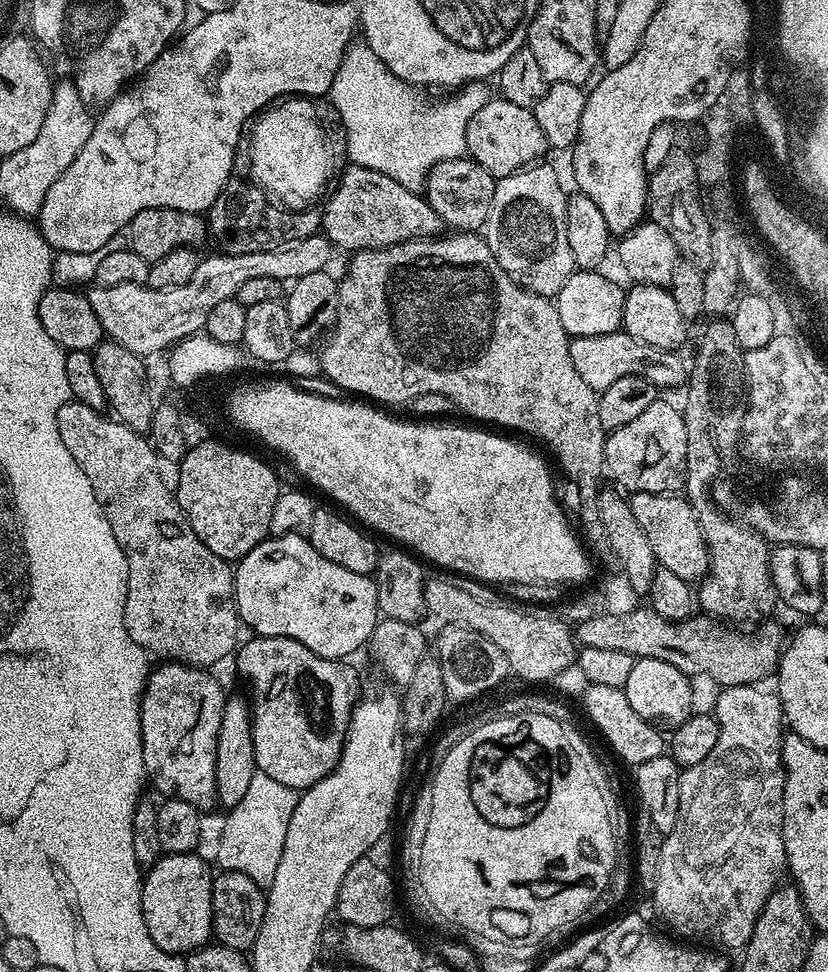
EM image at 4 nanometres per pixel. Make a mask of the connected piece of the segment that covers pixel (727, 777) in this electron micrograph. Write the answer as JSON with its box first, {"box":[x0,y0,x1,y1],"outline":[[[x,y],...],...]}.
{"box":[650,684,788,949],"outline":[[[739,684],[733,688],[721,687],[716,696],[714,715],[718,726],[718,744],[698,766],[690,766],[680,773],[678,786],[678,822],[674,830],[664,836],[664,844],[660,848],[658,858],[656,885],[650,893],[650,899],[656,903],[656,912],[680,936],[689,936],[692,942],[705,940],[705,945],[721,944],[724,948],[743,949],[748,939],[754,934],[754,926],[762,906],[770,898],[770,894],[781,883],[780,875],[785,875],[788,859],[784,849],[784,765],[782,763],[782,749],[786,735],[786,721],[784,708],[780,705],[780,697],[775,691],[767,692],[764,686]]]}

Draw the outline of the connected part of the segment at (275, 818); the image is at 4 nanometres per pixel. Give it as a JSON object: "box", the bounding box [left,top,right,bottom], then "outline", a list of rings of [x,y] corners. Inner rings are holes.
{"box":[216,770,297,886],"outline":[[[257,770],[254,778],[250,778],[250,787],[242,802],[227,813],[228,825],[221,830],[220,841],[216,844],[219,867],[225,872],[247,874],[262,886],[271,884],[286,846],[286,826],[290,826],[297,799],[297,789],[282,786],[282,782],[270,778],[270,774]]]}

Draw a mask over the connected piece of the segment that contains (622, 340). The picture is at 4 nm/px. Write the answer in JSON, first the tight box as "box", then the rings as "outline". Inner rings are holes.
{"box":[568,330,690,393],"outline":[[[617,330],[601,336],[573,336],[568,340],[570,362],[574,362],[574,370],[582,374],[582,382],[590,386],[596,393],[602,393],[613,385],[618,378],[627,375],[641,376],[652,383],[657,390],[676,388],[685,383],[690,375],[689,365],[676,350],[646,346],[638,342],[629,332]]]}

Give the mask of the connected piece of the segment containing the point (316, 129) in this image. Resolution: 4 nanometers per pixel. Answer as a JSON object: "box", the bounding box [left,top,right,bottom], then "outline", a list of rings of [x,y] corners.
{"box":[248,102,328,210],"outline":[[[292,102],[267,109],[253,123],[248,174],[257,187],[272,194],[272,198],[280,198],[282,205],[294,204],[295,210],[302,210],[320,196],[318,186],[328,172],[324,152],[328,140],[319,124],[300,105],[288,103]]]}

